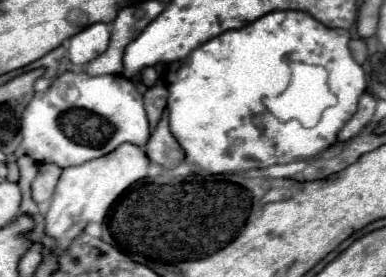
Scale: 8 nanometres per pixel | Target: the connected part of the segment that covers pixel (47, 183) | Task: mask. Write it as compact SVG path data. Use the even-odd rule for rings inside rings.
M39 165L39 173L31 183L31 197L37 205L45 205L55 191L55 185L59 181L61 169L57 165Z

